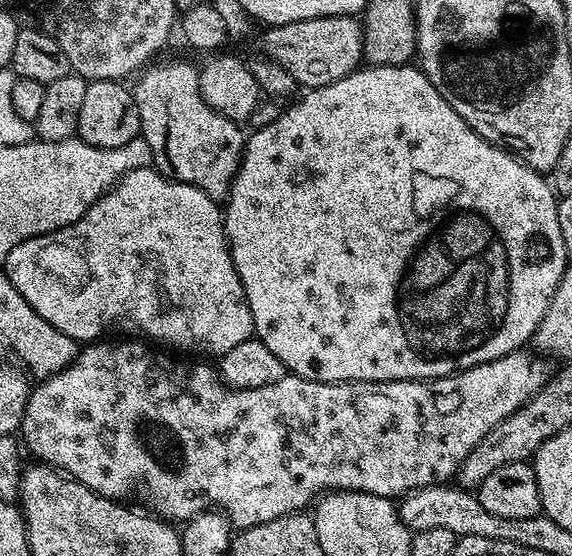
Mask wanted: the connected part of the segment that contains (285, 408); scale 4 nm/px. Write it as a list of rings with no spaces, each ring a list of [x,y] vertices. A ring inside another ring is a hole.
[[[138,339],[106,340],[87,344],[68,368],[56,375],[39,380],[35,384],[38,386],[35,389],[33,386],[29,390],[24,419],[20,426],[20,434],[22,433],[23,439],[26,440],[27,447],[38,456],[35,458],[39,462],[49,463],[53,468],[65,473],[67,477],[73,477],[81,485],[96,491],[102,497],[121,498],[122,489],[130,489],[134,484],[138,484],[142,488],[143,495],[150,497],[150,505],[154,508],[151,510],[167,522],[185,523],[198,513],[207,512],[211,507],[219,507],[229,517],[231,526],[238,531],[256,527],[260,523],[268,523],[272,519],[289,513],[305,510],[323,491],[355,489],[361,493],[398,499],[407,493],[414,492],[415,489],[449,482],[457,474],[468,451],[472,451],[472,447],[476,447],[476,443],[480,443],[480,439],[484,439],[484,435],[488,435],[492,427],[496,427],[505,417],[515,413],[530,398],[536,396],[548,380],[545,363],[529,357],[526,351],[519,351],[509,353],[507,357],[500,357],[496,361],[474,365],[471,369],[463,369],[460,373],[441,379],[309,381],[303,377],[287,375],[281,377],[276,383],[264,387],[231,389],[220,380],[213,364],[185,365],[182,361],[173,361],[172,358],[149,349],[149,347],[154,347]]]

